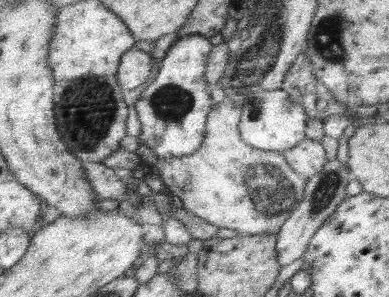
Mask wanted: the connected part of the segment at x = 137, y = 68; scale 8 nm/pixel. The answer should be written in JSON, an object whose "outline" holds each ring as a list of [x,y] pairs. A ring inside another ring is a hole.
{"outline":[[[134,46],[123,57],[119,67],[119,83],[124,91],[136,90],[144,82],[148,82],[154,60],[150,54],[146,54]]]}

